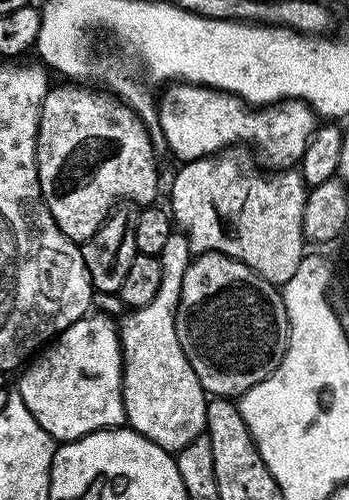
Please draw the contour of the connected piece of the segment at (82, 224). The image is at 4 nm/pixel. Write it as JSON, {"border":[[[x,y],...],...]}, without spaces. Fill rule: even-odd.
{"border":[[[87,85],[65,86],[52,86],[42,102],[38,125],[38,181],[49,213],[53,213],[53,221],[57,221],[61,233],[81,245],[97,233],[115,204],[154,204],[159,195],[159,171],[155,168],[157,152],[150,135],[125,103],[103,89],[90,91]]]}

